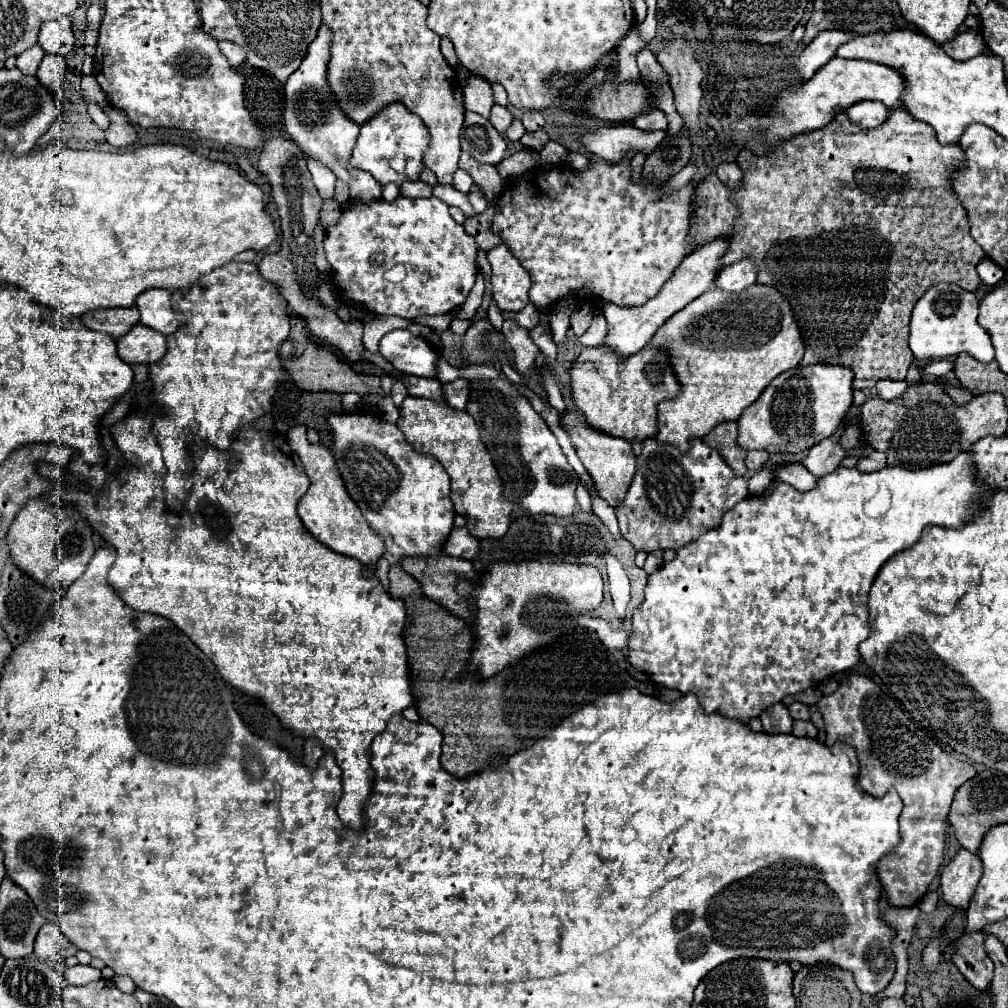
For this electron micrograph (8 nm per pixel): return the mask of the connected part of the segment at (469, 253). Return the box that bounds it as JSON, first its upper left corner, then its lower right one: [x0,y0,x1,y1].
[325,196,477,320]

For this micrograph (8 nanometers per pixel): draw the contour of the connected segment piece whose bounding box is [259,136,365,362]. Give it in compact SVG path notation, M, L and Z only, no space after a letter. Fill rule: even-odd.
M273 136L263 144L259 156L259 170L267 178L273 188L273 198L279 208L281 218L281 250L275 254L267 254L261 264L259 272L263 278L277 282L281 288L283 298L287 300L293 314L305 324L313 340L327 342L327 346L343 352L349 362L361 360L365 352L363 344L363 328L358 330L353 322L345 323L335 314L333 308L323 306L315 296L319 290L319 272L315 268L315 246L313 246L313 230L319 224L319 212L323 200L319 198L311 174L307 170L307 162L299 150L299 146L283 136Z

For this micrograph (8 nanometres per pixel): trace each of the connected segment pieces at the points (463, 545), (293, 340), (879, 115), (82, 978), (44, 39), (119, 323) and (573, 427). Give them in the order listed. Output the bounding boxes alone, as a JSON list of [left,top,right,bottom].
[[445,528,479,560],[279,318,387,398],[845,102,887,128],[65,966,101,986],[39,16,75,56],[81,306,139,340],[559,410,635,506]]

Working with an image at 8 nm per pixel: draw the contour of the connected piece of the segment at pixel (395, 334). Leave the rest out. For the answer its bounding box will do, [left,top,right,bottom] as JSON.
[379,330,439,378]

